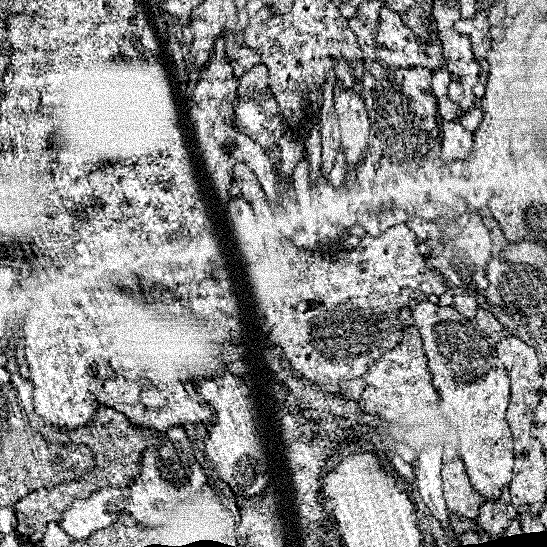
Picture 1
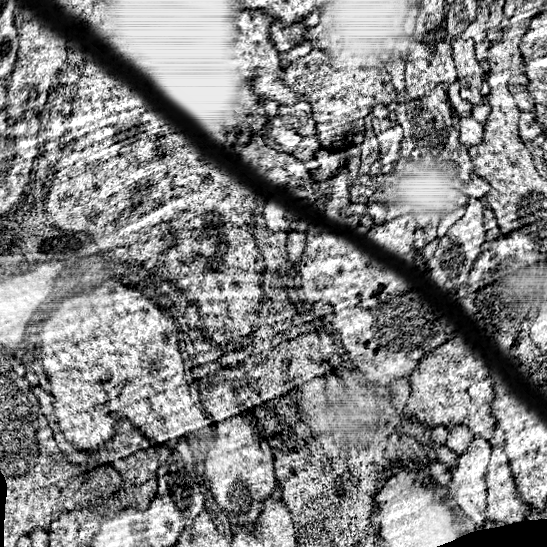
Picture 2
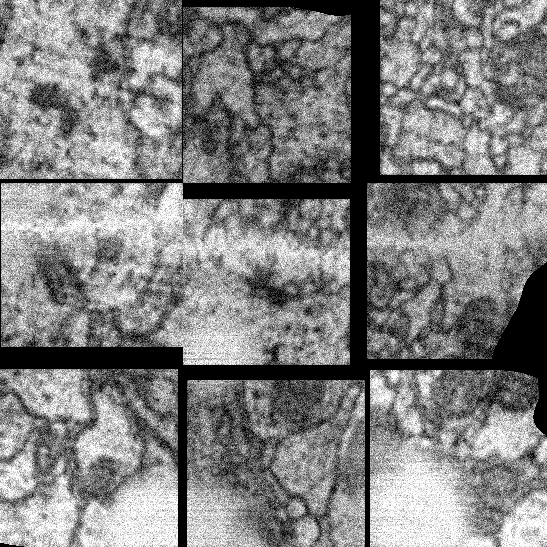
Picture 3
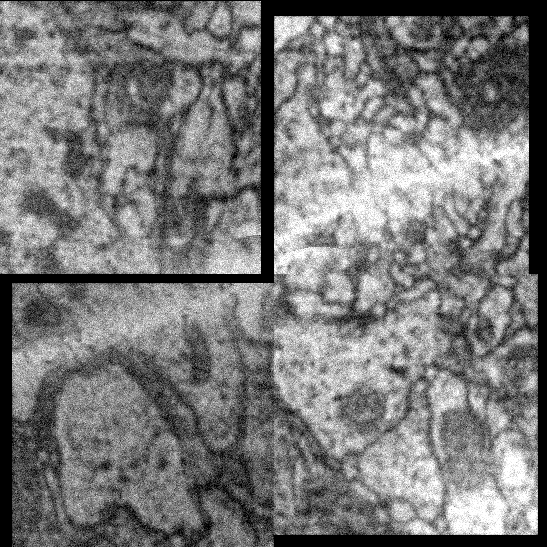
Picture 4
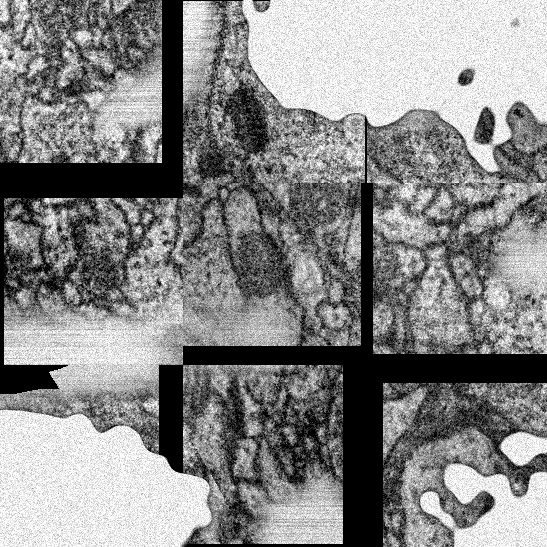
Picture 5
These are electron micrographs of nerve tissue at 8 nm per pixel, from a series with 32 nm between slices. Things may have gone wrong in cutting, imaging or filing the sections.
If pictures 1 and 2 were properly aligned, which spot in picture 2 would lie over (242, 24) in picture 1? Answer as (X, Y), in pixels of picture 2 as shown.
(282, 66)

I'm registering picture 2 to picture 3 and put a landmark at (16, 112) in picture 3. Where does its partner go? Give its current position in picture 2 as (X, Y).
(102, 160)

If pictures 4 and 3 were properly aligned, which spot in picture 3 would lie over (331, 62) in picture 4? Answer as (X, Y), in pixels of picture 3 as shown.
(405, 25)

